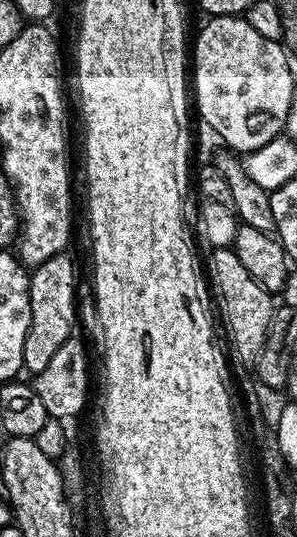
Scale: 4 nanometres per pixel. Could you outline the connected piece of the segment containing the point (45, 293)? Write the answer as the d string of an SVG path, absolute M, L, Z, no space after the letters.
M67 252L54 255L46 259L46 263L35 266L28 278L28 294L30 295L30 328L26 335L26 347L24 348L24 369L29 374L35 375L46 371L50 359L73 336L72 328L76 325L76 265L68 258Z

